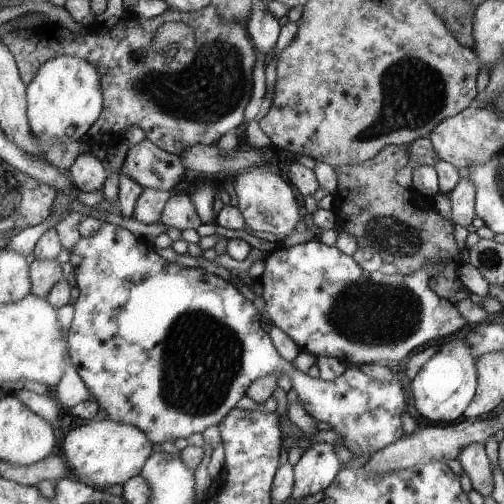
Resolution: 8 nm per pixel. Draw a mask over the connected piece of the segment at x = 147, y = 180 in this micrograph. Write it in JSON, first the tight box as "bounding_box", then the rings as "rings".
{"bounding_box":[122,139,189,193],"rings":[[[147,139],[132,146],[122,171],[143,188],[168,193],[189,176],[177,155],[161,150]]]}

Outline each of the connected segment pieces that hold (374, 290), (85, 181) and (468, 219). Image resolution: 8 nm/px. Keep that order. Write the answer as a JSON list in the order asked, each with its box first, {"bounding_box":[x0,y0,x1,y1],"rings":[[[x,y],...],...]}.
[{"bounding_box":[258,240,468,367],"rings":[[[309,240],[297,246],[278,245],[268,253],[262,264],[265,269],[258,279],[262,284],[259,296],[266,303],[270,325],[286,333],[300,352],[308,352],[317,358],[337,358],[346,367],[361,367],[380,360],[402,362],[422,344],[436,338],[448,338],[468,324],[451,301],[439,297],[430,288],[428,278],[444,270],[444,264],[436,260],[406,276],[399,273],[384,275],[381,271],[369,274],[358,266],[353,256],[340,252],[336,246]]]},{"bounding_box":[70,150,106,192],"rings":[[[96,150],[80,154],[76,164],[70,169],[71,176],[80,186],[81,191],[95,192],[106,186],[106,164],[100,160]]]},{"bounding_box":[448,175,476,228],"rings":[[[464,175],[459,184],[456,184],[452,193],[448,196],[450,198],[452,208],[451,216],[452,222],[464,228],[468,227],[475,220],[475,197],[476,188],[472,184],[470,178]]]}]

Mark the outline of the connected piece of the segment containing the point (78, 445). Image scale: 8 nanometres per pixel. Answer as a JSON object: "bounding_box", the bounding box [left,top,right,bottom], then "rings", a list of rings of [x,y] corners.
{"bounding_box":[64,420,153,488],"rings":[[[106,420],[90,422],[70,431],[64,445],[64,457],[76,474],[76,480],[93,488],[126,485],[128,480],[141,475],[144,464],[152,455],[153,444],[140,428],[132,424]]]}

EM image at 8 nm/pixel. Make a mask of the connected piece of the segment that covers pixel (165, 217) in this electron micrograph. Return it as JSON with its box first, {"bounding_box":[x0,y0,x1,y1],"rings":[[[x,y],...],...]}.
{"bounding_box":[160,194,201,231],"rings":[[[186,194],[170,196],[164,208],[160,222],[166,227],[174,227],[184,231],[185,229],[196,230],[201,224],[201,218],[196,214],[196,208],[192,200]]]}

